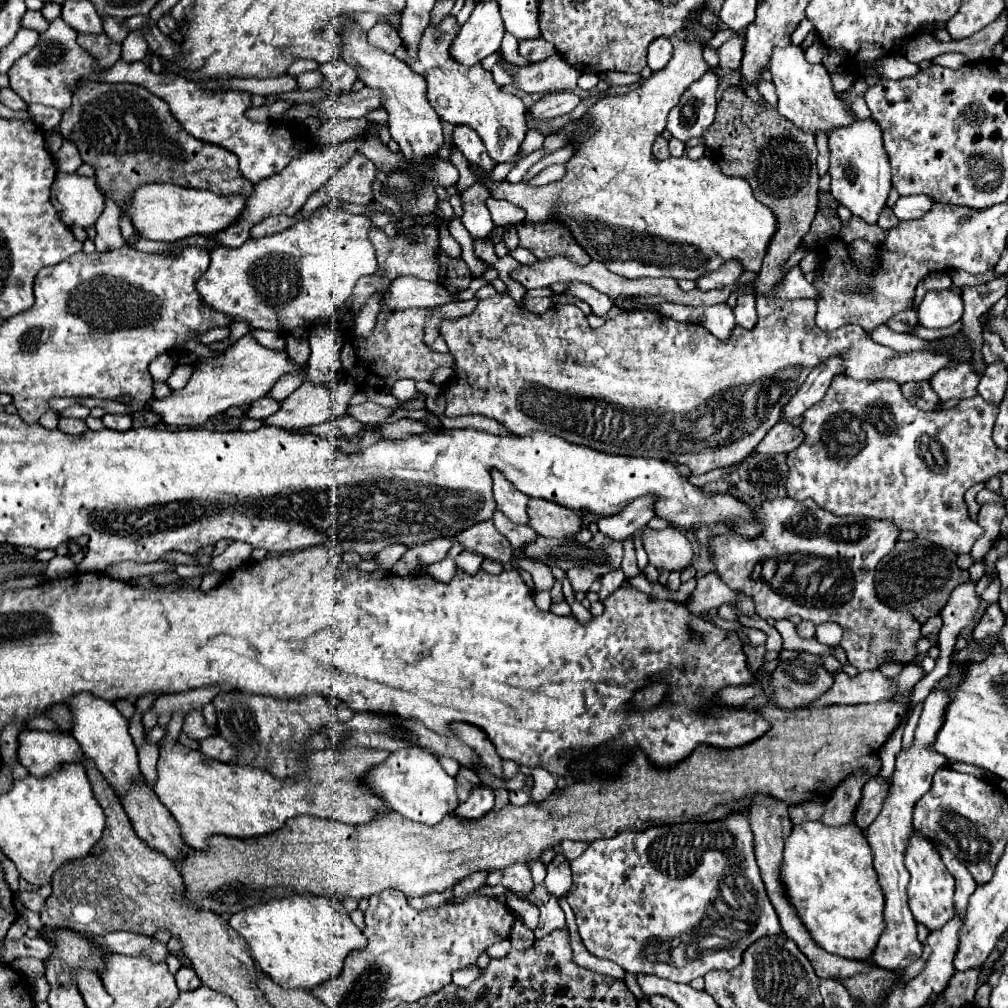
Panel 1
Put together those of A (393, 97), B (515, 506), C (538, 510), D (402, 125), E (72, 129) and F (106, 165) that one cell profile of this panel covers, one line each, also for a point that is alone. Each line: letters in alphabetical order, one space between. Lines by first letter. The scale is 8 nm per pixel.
A D
B
C
E F

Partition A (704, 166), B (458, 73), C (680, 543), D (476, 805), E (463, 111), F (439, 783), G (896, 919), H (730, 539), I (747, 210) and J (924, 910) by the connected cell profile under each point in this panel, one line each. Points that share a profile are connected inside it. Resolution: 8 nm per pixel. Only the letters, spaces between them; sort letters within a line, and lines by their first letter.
A I
B E
C
D
F
G
H
J

